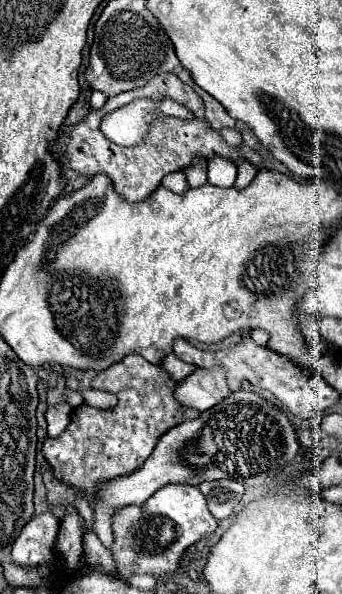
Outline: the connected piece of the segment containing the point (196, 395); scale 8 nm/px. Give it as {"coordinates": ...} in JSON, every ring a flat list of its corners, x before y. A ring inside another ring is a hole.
{"coordinates":[[197,368,175,388,175,400,181,406,195,408,199,412,213,408,227,394,229,394,229,386,225,382,225,374,221,368,215,368,215,370]]}

